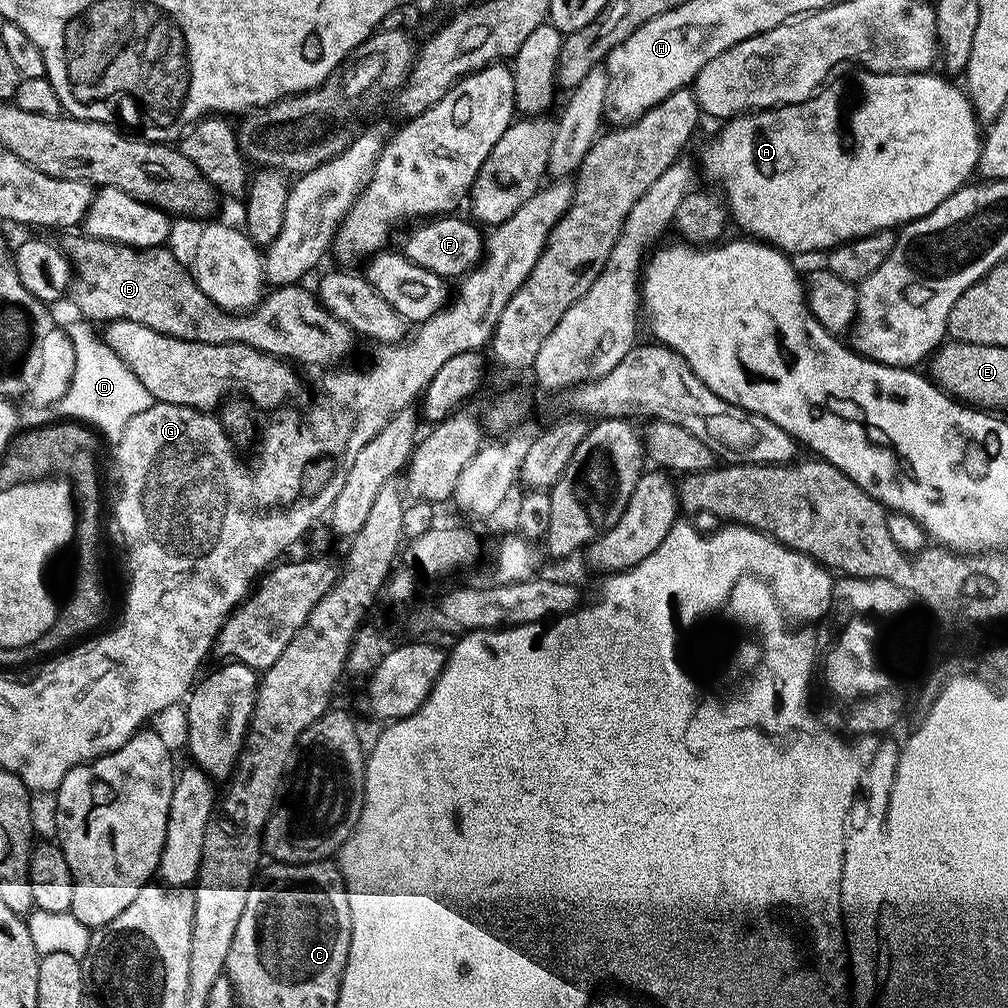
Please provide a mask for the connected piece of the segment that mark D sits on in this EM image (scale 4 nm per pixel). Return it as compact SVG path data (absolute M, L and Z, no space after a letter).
M88 322L67 325L68 337L74 346L74 374L66 394L60 400L58 411L61 417L71 418L76 422L83 422L91 426L101 437L109 436L112 442L120 439L122 430L134 418L134 414L142 414L154 403L150 390L134 378L134 374L114 350L105 344L99 335L92 333L93 325Z

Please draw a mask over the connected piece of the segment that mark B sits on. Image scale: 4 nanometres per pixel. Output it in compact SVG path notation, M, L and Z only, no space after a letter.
M76 234L65 235L68 237L62 243L62 251L74 273L70 285L72 304L84 315L81 317L85 321L129 320L183 340L203 344L248 344L269 356L297 365L313 364L319 370L347 361L344 359L352 352L352 328L334 318L313 293L311 296L306 289L300 288L304 286L277 287L251 312L233 314L202 294L193 273L185 265L184 269L167 247L137 251L83 234L72 235Z

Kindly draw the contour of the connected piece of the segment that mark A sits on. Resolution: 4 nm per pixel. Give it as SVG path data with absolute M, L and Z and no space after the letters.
M935 71L927 72L870 72L868 80L864 80L864 108L856 112L856 120L852 120L852 128L840 128L840 120L836 120L836 96L824 96L820 91L800 104L784 104L780 108L761 108L758 112L746 112L732 117L723 125L724 128L704 148L698 158L702 176L713 180L715 187L722 193L731 216L741 228L741 233L749 237L763 240L785 254L792 252L827 253L847 240L857 240L859 236L869 236L871 232L882 232L903 226L909 220L917 220L930 210L934 210L946 197L954 194L965 183L973 179L976 163L980 157L982 143L982 125L976 119L976 111L972 109L972 101L968 93L959 83L951 84L943 75L935 76Z

